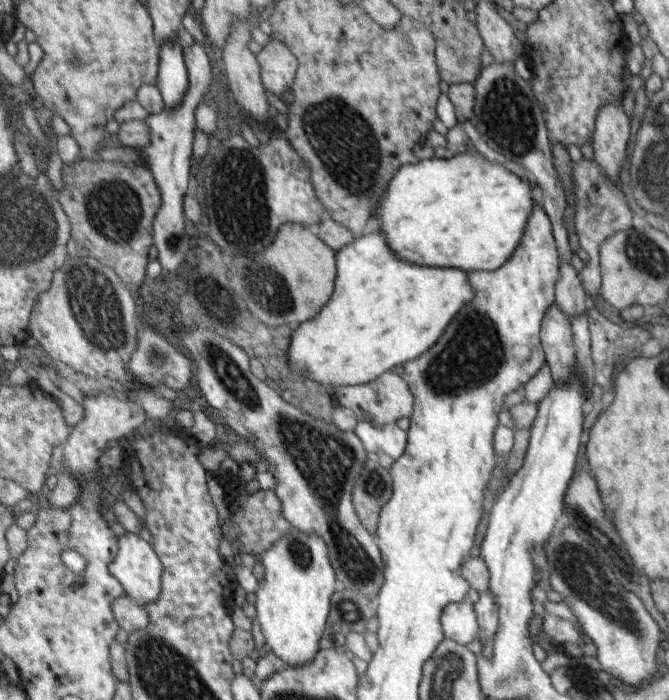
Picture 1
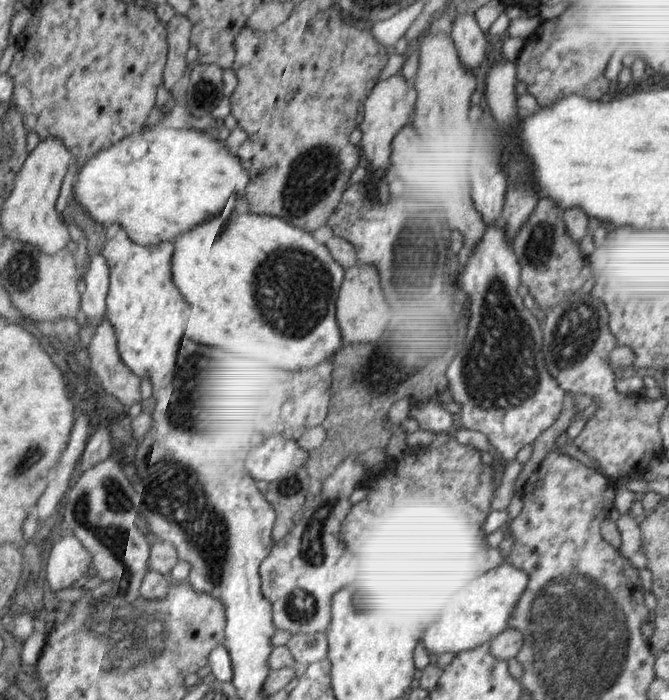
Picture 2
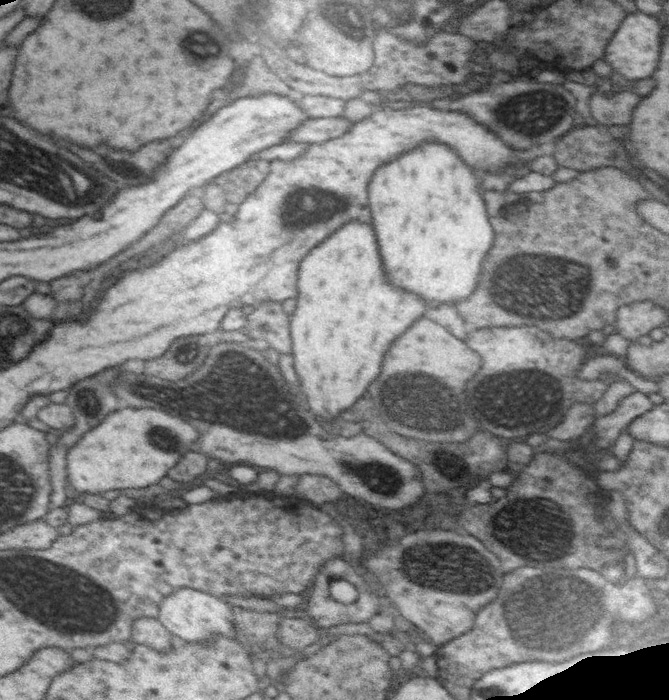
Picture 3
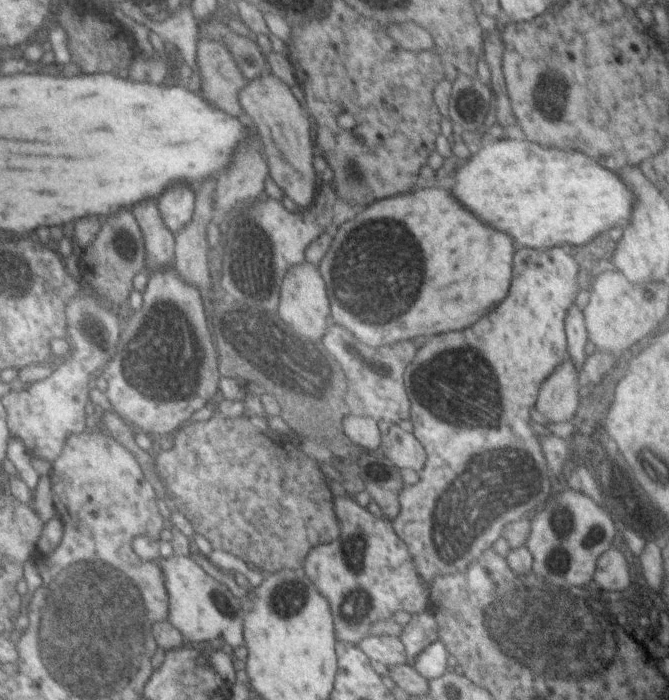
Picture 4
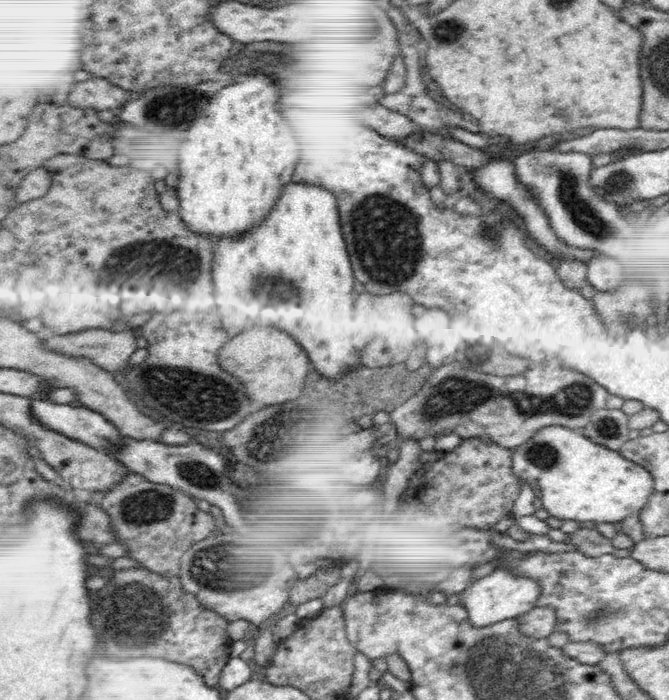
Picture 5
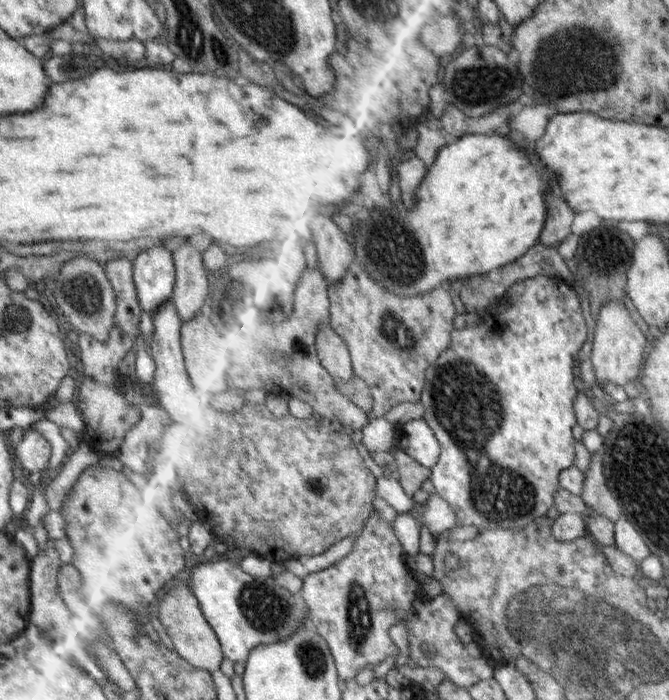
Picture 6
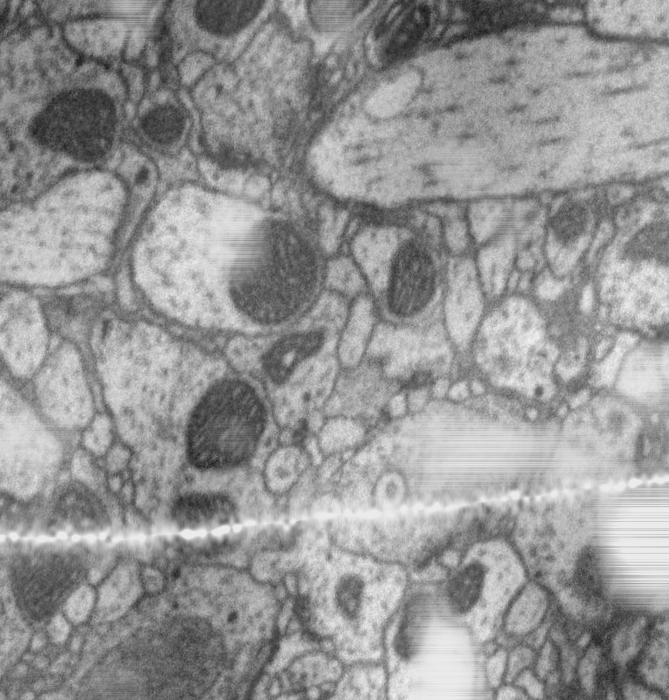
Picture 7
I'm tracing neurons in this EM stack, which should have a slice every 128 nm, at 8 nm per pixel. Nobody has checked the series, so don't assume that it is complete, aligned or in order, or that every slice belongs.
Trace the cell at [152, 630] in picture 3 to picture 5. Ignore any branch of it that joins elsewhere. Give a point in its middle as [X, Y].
[540, 622]

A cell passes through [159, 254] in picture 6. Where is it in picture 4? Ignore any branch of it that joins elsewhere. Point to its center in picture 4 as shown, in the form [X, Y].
[178, 203]

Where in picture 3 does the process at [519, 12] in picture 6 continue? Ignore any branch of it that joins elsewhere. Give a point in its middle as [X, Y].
[632, 52]

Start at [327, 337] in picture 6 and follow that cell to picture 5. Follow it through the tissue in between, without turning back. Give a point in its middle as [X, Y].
[272, 367]

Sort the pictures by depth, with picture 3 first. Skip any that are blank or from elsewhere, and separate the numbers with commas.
3, 1, 5, 2, 4, 7, 6

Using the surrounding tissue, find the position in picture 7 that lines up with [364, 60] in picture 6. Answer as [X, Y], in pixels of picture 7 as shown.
[255, 58]

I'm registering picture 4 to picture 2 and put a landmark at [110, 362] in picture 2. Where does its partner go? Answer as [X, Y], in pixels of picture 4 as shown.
[562, 376]

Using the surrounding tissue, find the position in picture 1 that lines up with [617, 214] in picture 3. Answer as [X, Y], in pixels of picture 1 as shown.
[386, 40]

